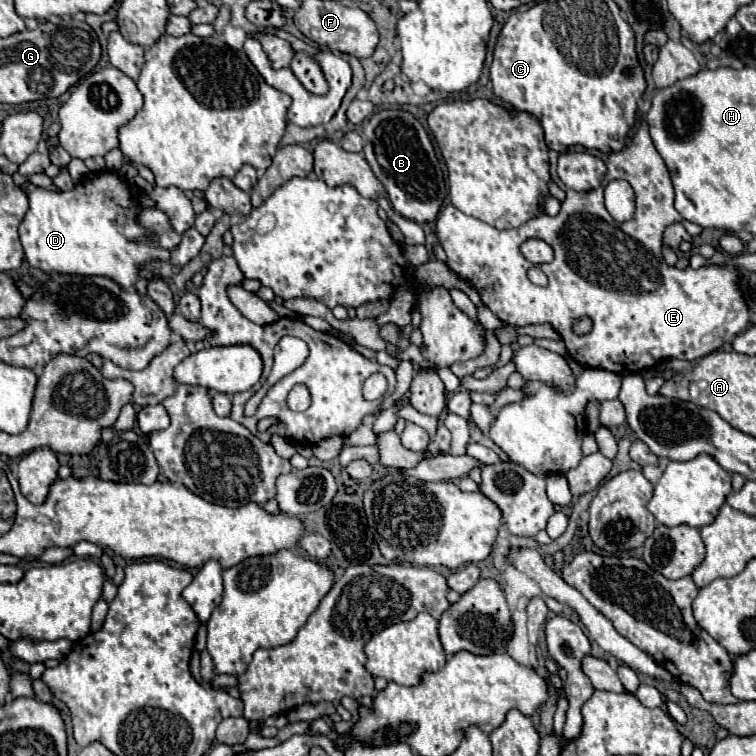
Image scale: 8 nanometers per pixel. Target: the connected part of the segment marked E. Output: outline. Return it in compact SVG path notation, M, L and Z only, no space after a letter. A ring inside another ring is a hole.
M641 121L641 125L637 127L637 131L635 131L631 143L629 143L625 149L617 151L617 153L595 153L595 151L583 149L581 145L575 145L575 147L571 147L569 151L593 153L593 155L597 155L597 157L601 157L601 159L605 161L609 173L607 173L607 179L601 183L599 189L587 191L587 193L577 193L577 191L567 189L567 187L563 185L563 181L557 177L557 157L559 157L559 153L557 153L557 151L549 151L551 179L565 191L565 199L561 201L561 211L559 211L555 217L537 215L537 217L529 219L527 223L523 223L521 227L499 231L499 229L495 229L495 227L491 227L491 225L487 225L487 223L483 223L483 221L479 221L479 219L475 219L475 217L469 217L469 215L461 213L457 207L447 205L447 207L439 213L437 225L435 225L435 233L437 233L437 237L439 237L439 243L443 245L443 249L445 249L445 253L447 253L447 267L449 267L461 281L469 283L469 285L479 293L483 305L489 307L503 323L507 323L507 325L511 325L511 327L515 327L515 325L531 325L531 323L551 323L551 325L561 333L561 337L563 337L563 341L565 341L565 347L567 347L569 355L571 355L577 363L581 363L583 367L605 369L605 371L613 371L613 373L619 373L619 375L625 375L625 373L641 373L641 371L649 371L649 369L657 367L659 363L663 363L663 361L667 361L667 359L687 359L687 361L695 361L695 359L701 359L701 357L705 357L705 355L709 355L709 353L721 349L725 343L731 343L733 337L735 337L737 333L741 333L741 331L749 325L749 315L751 315L751 313L749 313L749 307L745 305L745 299L741 297L741 291L737 289L737 271L729 271L727 267L715 267L715 265L711 265L711 267L701 267L701 269L691 269L691 267L687 267L687 269L675 269L675 267L669 267L669 265L663 261L663 255L661 255L663 231L665 231L667 225L677 223L677 221L683 221L683 217L681 217L681 215L677 213L677 209L673 207L673 185L671 185L671 179L669 179L669 171L667 171L667 167L665 167L665 161L663 161L661 155L657 153L657 149L655 149L651 137L649 137L649 127L647 127L647 123ZM615 179L625 179L625 181L633 187L633 191L635 191L637 209L635 209L633 219L629 219L629 221L625 221L625 223L617 223L617 221L609 215L609 211L605 209L605 203L603 203L605 185L611 183L611 181L615 181ZM527 239L541 239L541 241L545 241L545 243L553 249L553 253L555 253L555 257L553 257L551 263L541 263L541 271L549 277L549 285L547 285L547 287L537 287L537 285L533 285L533 283L527 279L527 269L531 267L531 263L521 255L521 249L519 249L521 243L527 241ZM583 315L589 315L589 317L593 319L593 329L591 329L589 335L577 337L577 335L571 331L571 325L573 325L579 317L583 317Z

